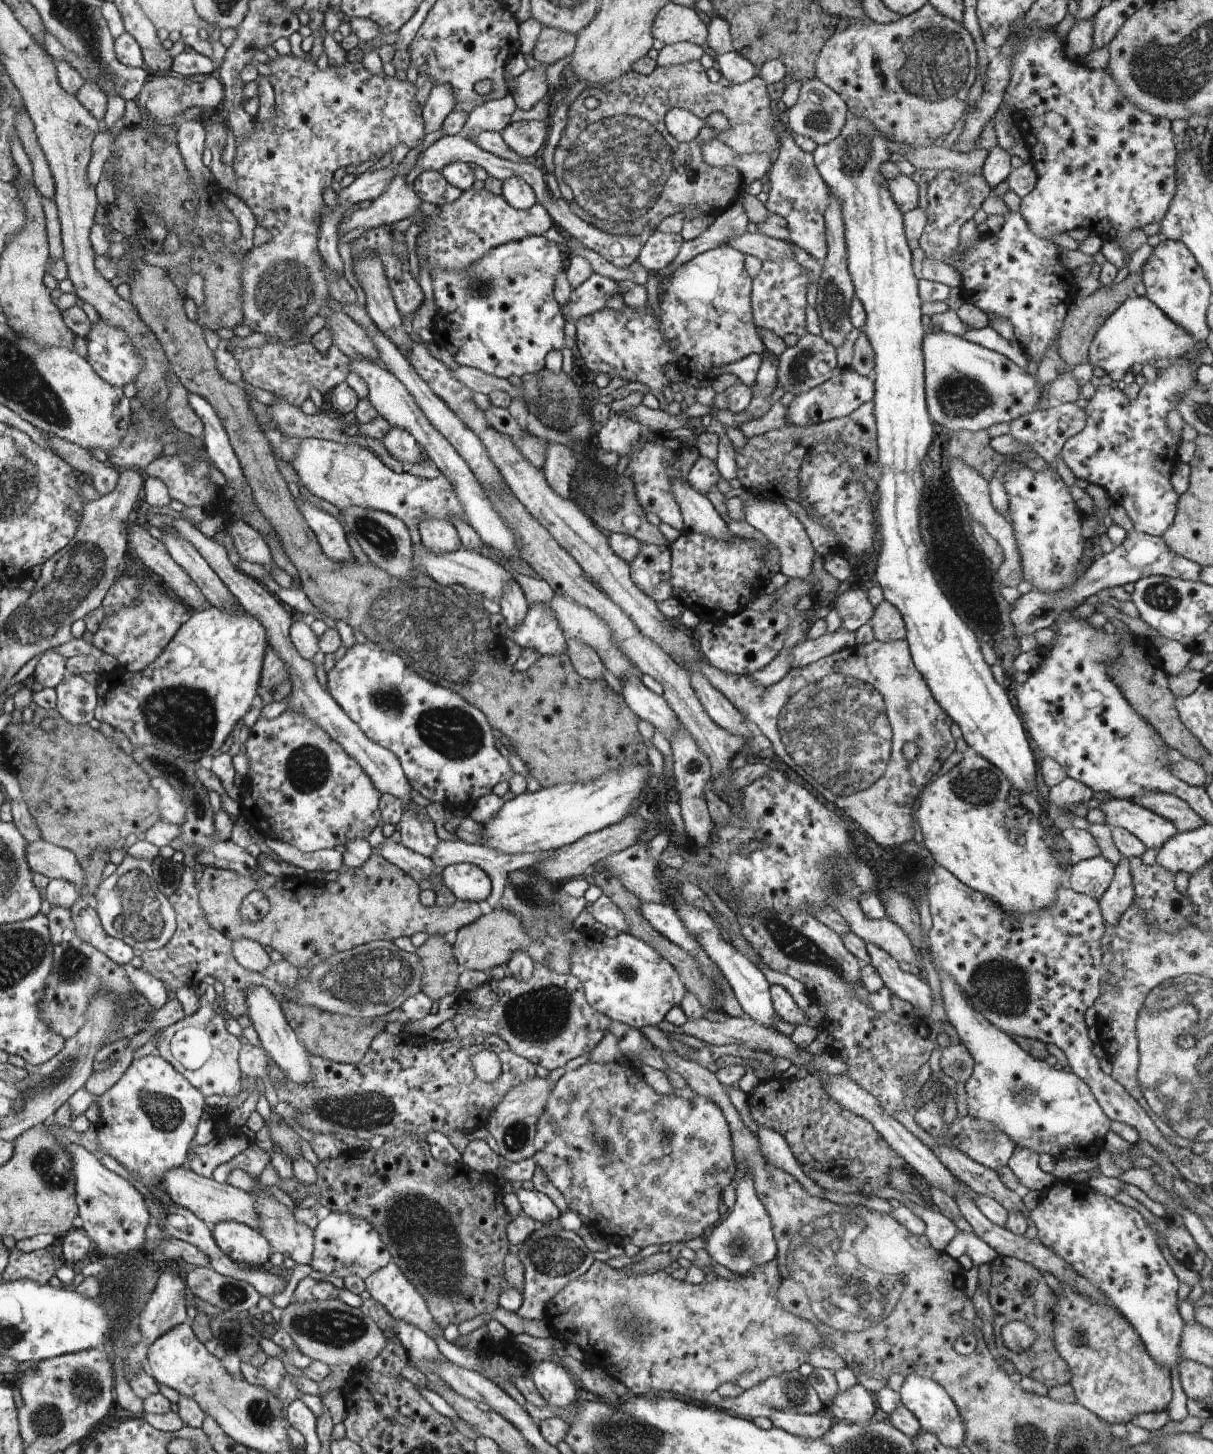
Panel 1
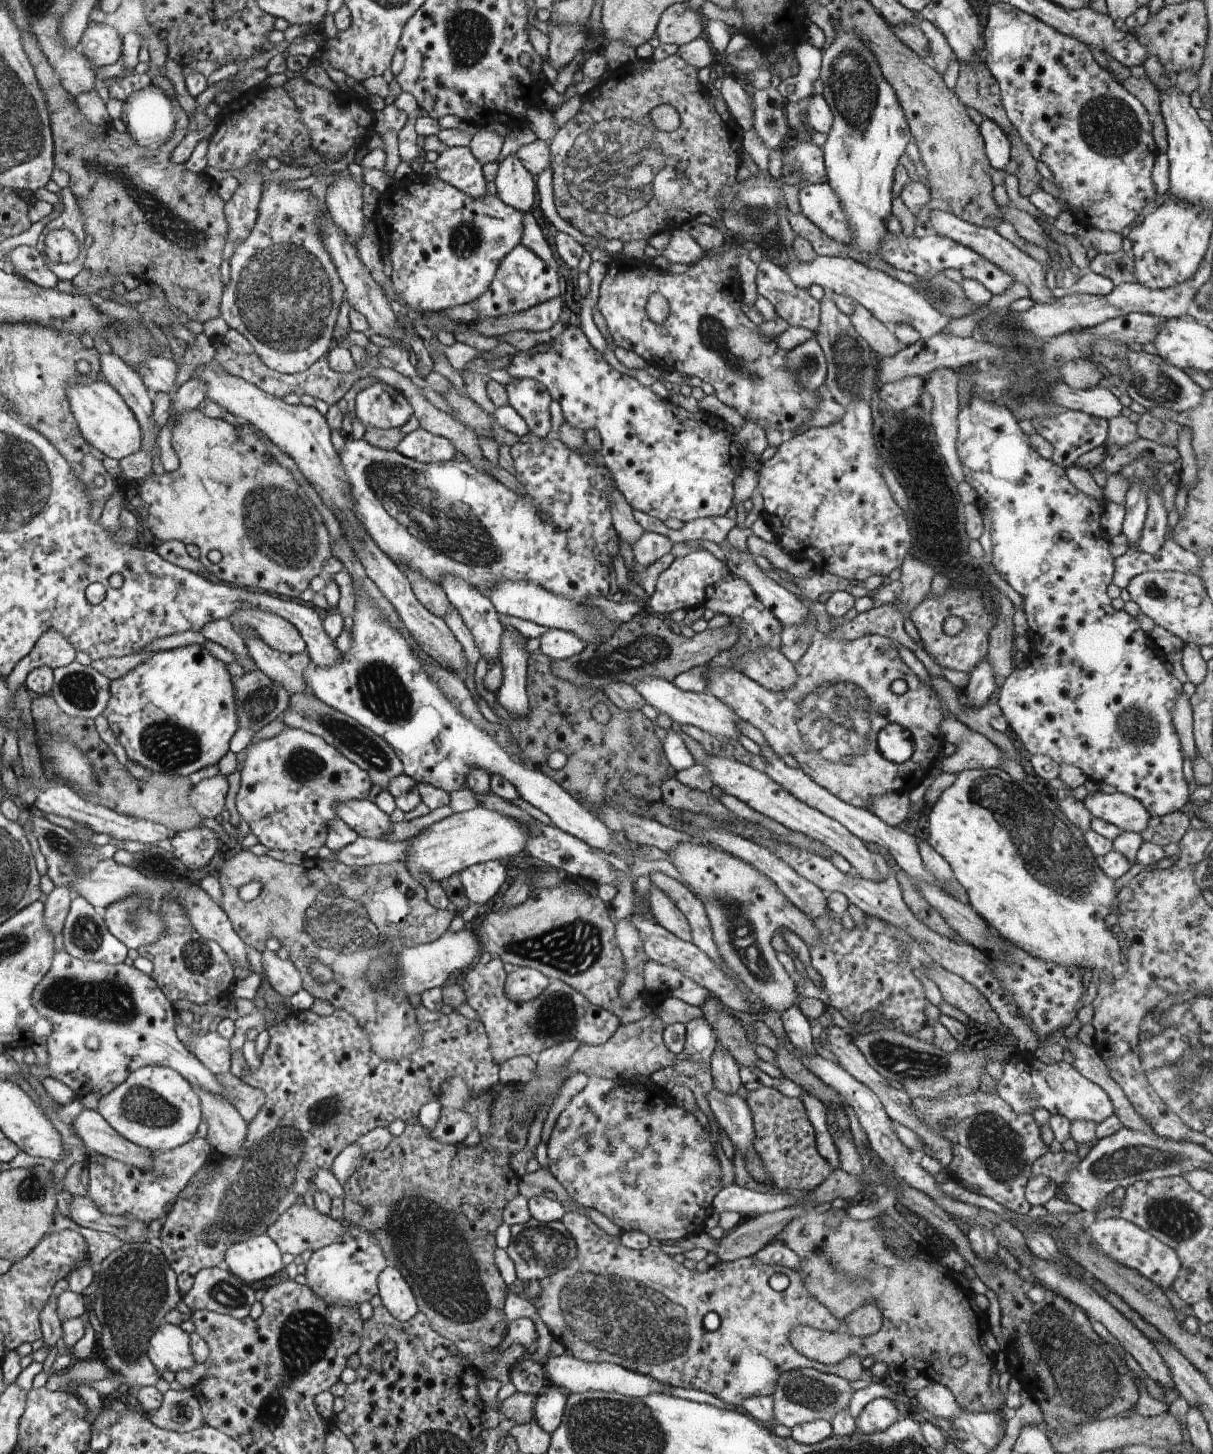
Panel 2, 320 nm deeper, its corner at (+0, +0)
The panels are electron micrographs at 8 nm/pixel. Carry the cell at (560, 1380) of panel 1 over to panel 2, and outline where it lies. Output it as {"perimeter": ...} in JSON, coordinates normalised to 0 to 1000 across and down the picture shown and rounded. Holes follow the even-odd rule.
{"perimeter":[[[457,954],[447,955],[441,961],[439,968],[440,978],[451,986],[457,986],[462,979],[465,979],[468,961]]]}

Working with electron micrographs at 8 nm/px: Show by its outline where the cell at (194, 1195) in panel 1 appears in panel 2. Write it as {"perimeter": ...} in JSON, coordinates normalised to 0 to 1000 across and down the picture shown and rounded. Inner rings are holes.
{"perimeter":[[[69,762],[66,763],[59,773],[61,779],[68,783],[74,792],[116,804],[124,804],[125,792],[99,781],[81,764]]]}

